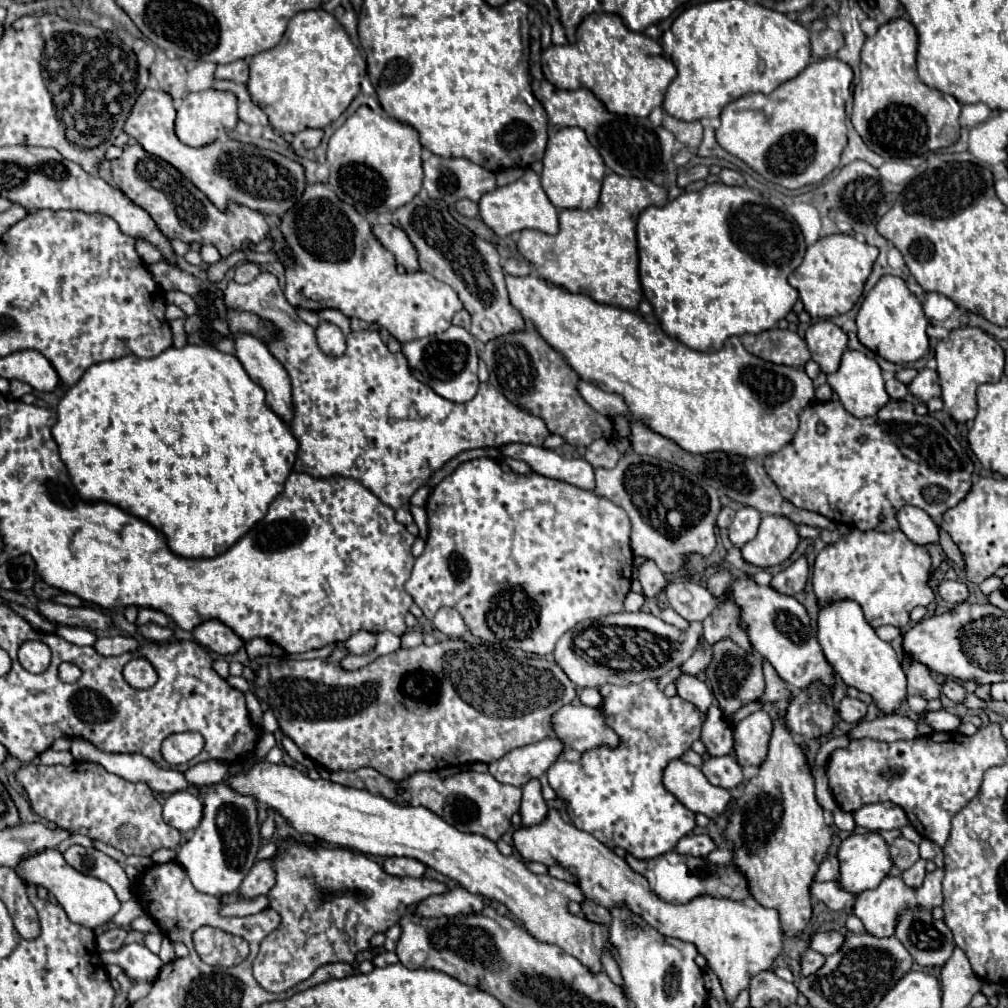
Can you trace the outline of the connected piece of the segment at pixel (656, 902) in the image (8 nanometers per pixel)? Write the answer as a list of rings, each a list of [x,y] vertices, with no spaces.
[[[549,810],[547,822],[541,826],[517,830],[513,834],[513,844],[517,852],[523,854],[523,860],[569,870],[579,880],[579,888],[583,890],[585,898],[593,900],[595,904],[605,908],[627,906],[627,910],[643,918],[663,936],[695,944],[699,954],[705,956],[709,968],[719,976],[727,1002],[733,1002],[737,994],[749,986],[753,974],[771,968],[773,960],[781,952],[783,932],[777,910],[763,908],[761,904],[741,904],[729,898],[711,898],[709,894],[703,894],[703,898],[693,898],[681,906],[663,902],[655,892],[651,892],[647,878],[635,874],[635,870],[631,870],[631,866],[627,866],[627,862],[611,848],[603,846],[603,842],[565,822],[559,810]]]

